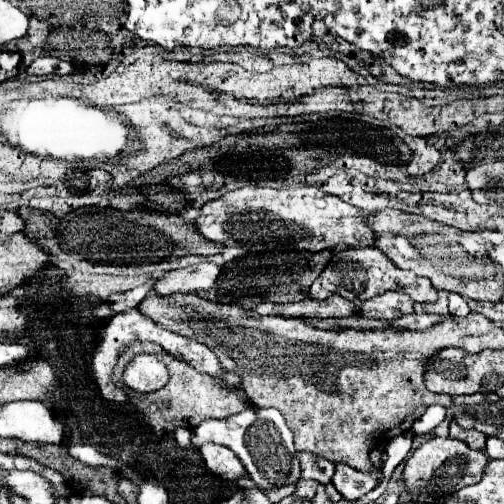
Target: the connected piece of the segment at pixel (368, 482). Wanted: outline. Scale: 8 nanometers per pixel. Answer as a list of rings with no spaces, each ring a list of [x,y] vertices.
[[[336,464],[336,474],[332,478],[332,484],[342,494],[342,498],[358,500],[376,486],[376,478],[372,474],[362,474],[358,470],[352,470],[346,464]]]

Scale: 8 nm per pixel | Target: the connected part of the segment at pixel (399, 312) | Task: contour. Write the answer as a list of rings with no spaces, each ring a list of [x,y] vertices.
[[[386,292],[382,296],[374,296],[372,300],[366,300],[360,304],[360,314],[368,318],[380,318],[380,320],[396,320],[404,314],[414,312],[414,302],[404,292]]]

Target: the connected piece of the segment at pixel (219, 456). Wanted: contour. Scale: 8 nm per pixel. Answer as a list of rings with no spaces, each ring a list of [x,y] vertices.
[[[212,442],[202,444],[200,454],[202,454],[206,466],[224,480],[236,480],[246,474],[244,466],[240,464],[240,460],[236,460],[232,450],[224,448],[220,444],[212,444]]]

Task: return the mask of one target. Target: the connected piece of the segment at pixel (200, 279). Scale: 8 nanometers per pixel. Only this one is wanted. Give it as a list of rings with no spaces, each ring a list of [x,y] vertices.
[[[202,262],[202,264],[170,270],[158,280],[152,294],[170,296],[174,292],[188,294],[188,292],[198,292],[198,290],[210,290],[218,274],[220,274],[220,266],[216,266],[214,262]]]

